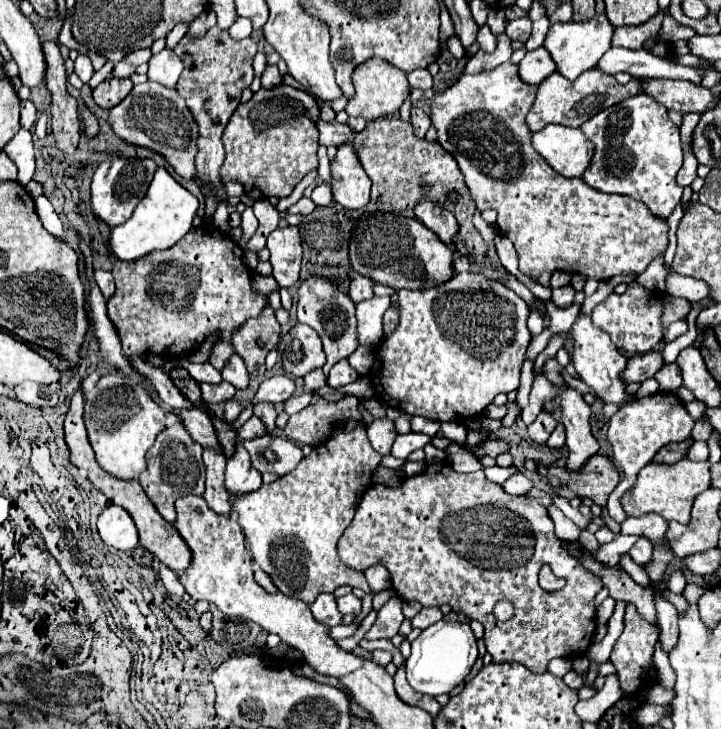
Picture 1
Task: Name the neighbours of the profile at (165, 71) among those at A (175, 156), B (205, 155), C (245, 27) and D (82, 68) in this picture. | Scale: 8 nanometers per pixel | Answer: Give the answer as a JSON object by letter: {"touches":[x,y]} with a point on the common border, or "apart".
{"A":{"touches":[161,83]},"B":{"touches":[182,64]},"C":"apart","D":"apart"}

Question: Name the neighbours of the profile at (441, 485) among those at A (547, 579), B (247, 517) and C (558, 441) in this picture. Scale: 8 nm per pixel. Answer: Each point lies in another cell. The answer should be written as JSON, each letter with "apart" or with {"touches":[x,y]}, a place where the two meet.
{"A":{"touches":[554,574]},"B":{"touches":[344,531]},"C":"apart"}

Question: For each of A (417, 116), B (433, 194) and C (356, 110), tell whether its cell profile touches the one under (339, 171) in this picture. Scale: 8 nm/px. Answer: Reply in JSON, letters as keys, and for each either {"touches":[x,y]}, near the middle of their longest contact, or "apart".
{"A":"apart","B":{"touches":[364,169]},"C":"apart"}

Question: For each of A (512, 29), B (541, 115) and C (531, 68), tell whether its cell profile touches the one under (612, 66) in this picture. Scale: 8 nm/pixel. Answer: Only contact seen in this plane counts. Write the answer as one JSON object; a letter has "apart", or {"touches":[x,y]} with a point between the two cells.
{"A":"apart","B":{"touches":[604,72]},"C":"apart"}

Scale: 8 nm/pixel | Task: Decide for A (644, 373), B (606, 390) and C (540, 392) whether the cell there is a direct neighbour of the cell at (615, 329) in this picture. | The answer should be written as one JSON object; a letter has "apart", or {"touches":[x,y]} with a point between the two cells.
{"A":{"touches":[640,353]},"B":{"touches":[608,336]},"C":"apart"}

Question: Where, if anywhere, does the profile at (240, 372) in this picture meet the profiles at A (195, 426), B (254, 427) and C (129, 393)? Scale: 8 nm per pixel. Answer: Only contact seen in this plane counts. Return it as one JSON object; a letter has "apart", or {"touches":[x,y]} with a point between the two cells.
{"A":"apart","B":"apart","C":"apart"}

